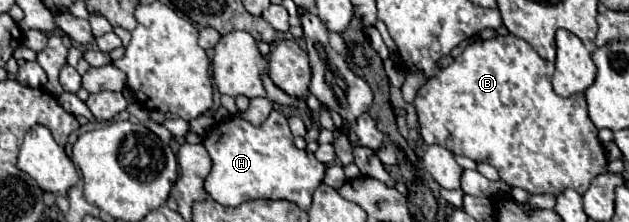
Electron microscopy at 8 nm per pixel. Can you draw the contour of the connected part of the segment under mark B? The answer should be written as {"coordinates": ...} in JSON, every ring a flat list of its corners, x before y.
{"coordinates":[[514,35,472,43,454,59,454,63,418,89,414,109,418,113,420,135,428,145,436,143,456,155,496,167,502,181,510,187,528,189,532,195,558,195,572,187,584,195,592,179,606,173,606,153,598,141,598,129,588,117,584,95,556,95,552,89,552,75,554,63,542,59,532,45]]}

